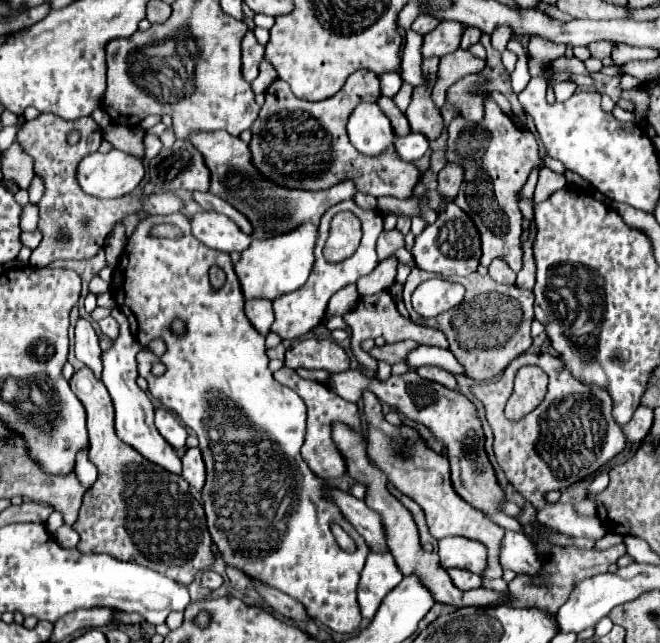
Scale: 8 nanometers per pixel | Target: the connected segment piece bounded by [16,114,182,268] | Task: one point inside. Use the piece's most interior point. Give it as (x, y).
(64, 208)

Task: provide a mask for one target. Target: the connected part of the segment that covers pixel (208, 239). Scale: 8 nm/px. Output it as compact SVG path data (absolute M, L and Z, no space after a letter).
M200 212L192 216L192 234L206 246L222 252L242 252L250 244L238 224L218 212Z

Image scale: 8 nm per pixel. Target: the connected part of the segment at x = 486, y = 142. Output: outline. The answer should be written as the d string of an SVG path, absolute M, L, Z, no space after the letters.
M486 100L486 116L480 124L466 122L458 116L452 120L448 134L450 138L448 138L446 158L448 162L462 164L466 170L464 184L454 202L464 212L468 212L468 216L474 220L476 228L480 230L480 238L482 238L480 264L488 268L494 258L502 258L514 272L520 272L522 212L518 208L518 200L530 170L542 164L536 136L526 128L518 128L510 120L510 116L500 110L500 106L494 100Z

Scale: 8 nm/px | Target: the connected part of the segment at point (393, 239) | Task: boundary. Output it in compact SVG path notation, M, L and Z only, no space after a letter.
M384 230L382 236L378 236L376 252L380 260L392 256L398 248L404 248L404 236L398 230Z

